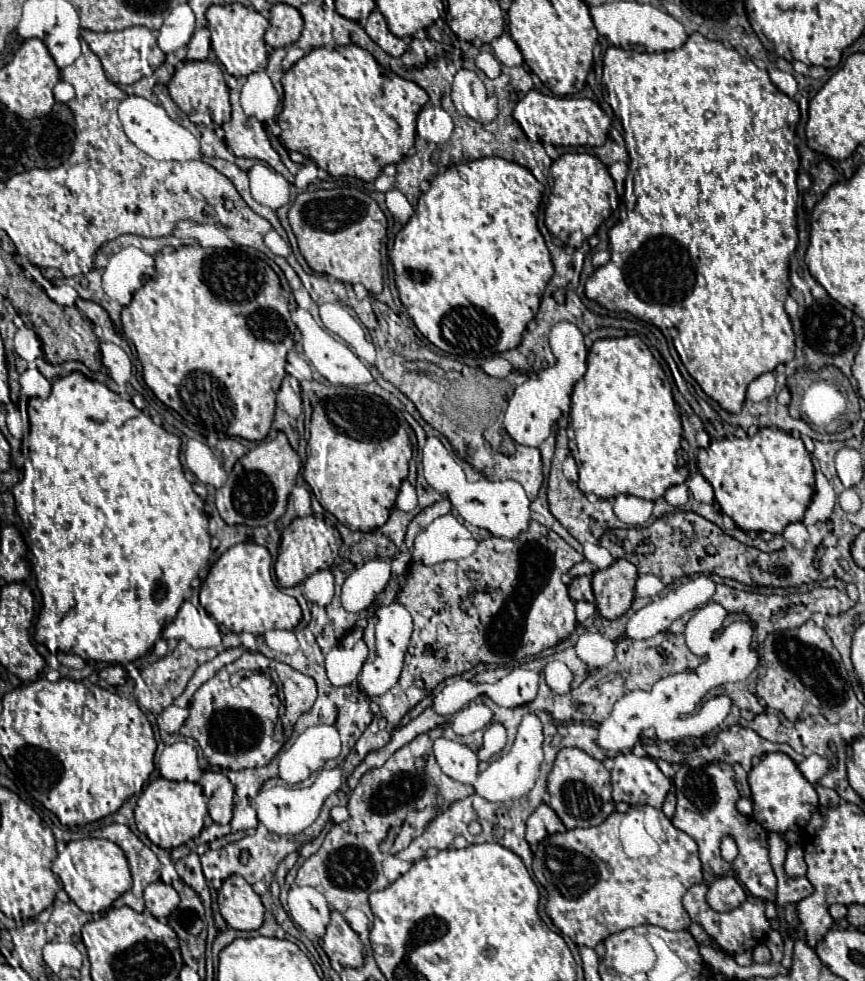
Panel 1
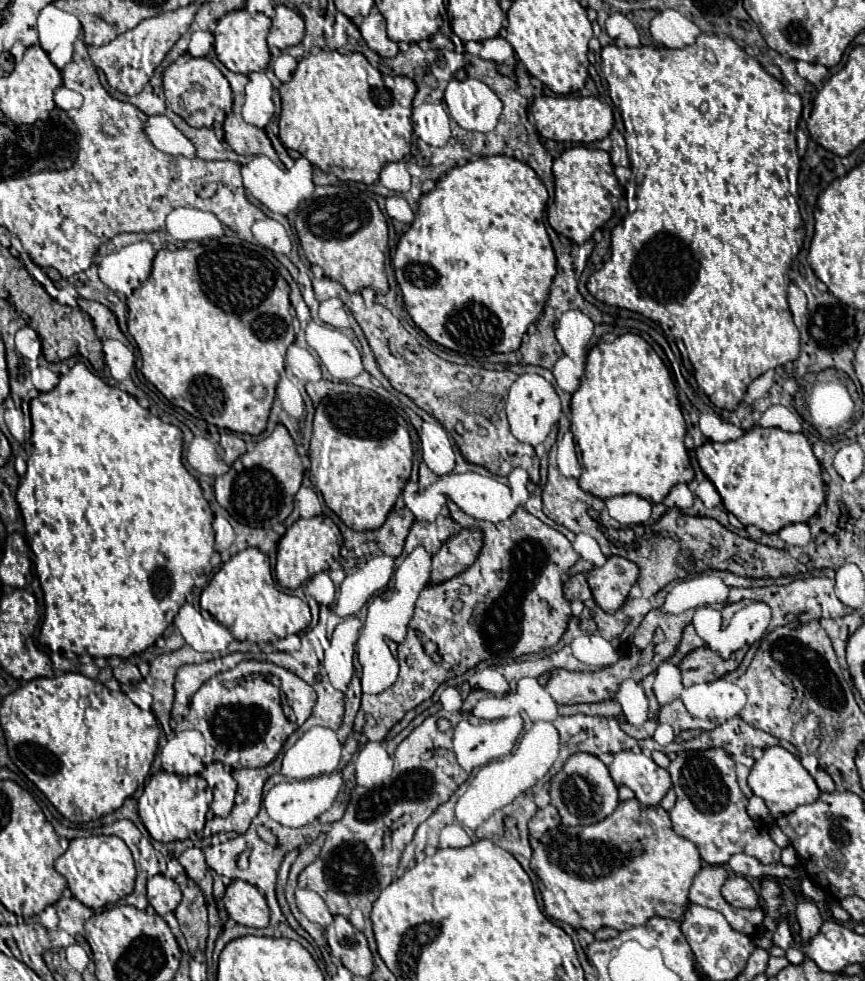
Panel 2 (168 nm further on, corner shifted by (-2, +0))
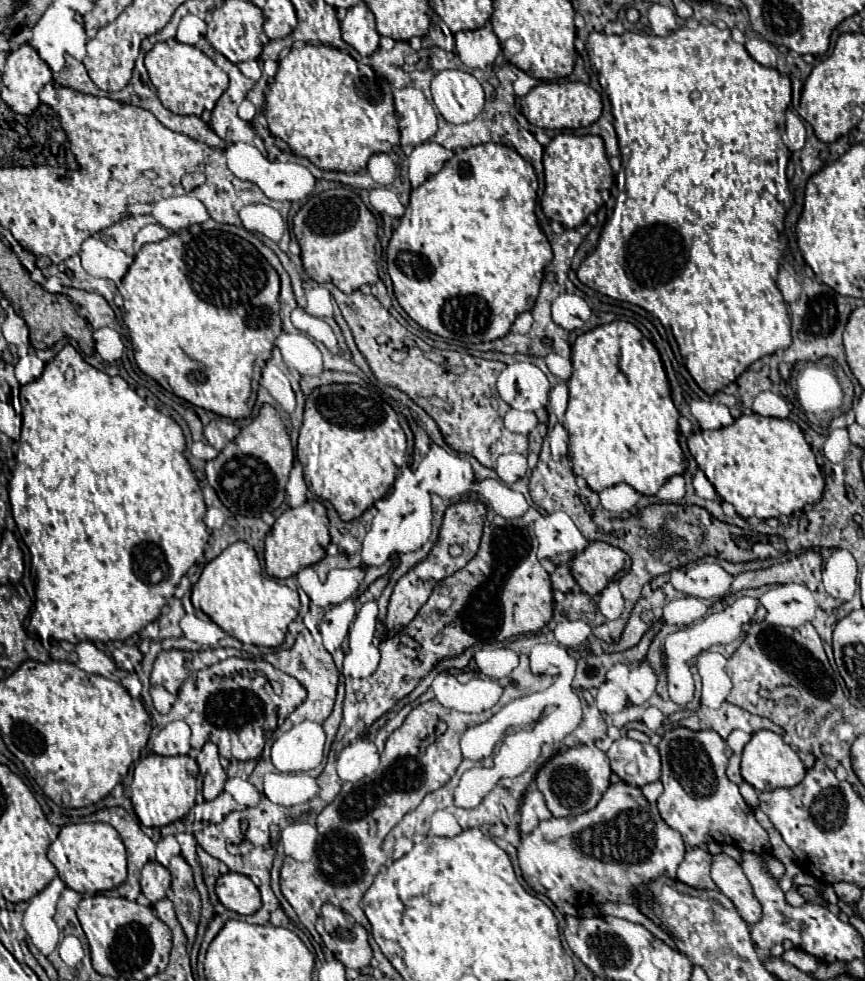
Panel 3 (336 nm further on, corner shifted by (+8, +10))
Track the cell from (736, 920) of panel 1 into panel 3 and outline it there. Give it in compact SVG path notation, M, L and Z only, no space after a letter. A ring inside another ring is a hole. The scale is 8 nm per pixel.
M690 848L678 866L678 880L696 890L716 890L710 878L712 854L706 848Z

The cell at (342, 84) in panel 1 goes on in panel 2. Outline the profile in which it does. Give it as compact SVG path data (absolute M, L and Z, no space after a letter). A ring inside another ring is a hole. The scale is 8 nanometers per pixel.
M324 52L310 54L298 62L288 84L280 86L282 112L280 112L280 140L286 148L298 150L308 162L322 172L334 174L346 182L374 184L384 164L398 162L410 154L412 146L412 98L416 86L410 78L384 76L362 54Z

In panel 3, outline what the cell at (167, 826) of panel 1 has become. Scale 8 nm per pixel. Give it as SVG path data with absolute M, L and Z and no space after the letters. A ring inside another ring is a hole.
M150 754L142 758L134 768L134 780L130 784L130 800L136 816L144 826L160 828L184 818L194 806L194 798L200 790L202 776L198 772L198 764L194 758Z

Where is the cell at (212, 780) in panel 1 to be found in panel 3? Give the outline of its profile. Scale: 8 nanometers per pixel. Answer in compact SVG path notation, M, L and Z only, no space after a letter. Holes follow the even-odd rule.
M206 742L196 758L200 774L204 778L202 794L206 800L214 800L224 790L224 784L228 780L224 768L220 766L219 758L218 747L212 742Z

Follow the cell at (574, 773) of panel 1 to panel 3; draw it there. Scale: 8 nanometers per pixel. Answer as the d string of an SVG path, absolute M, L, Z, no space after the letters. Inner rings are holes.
M574 746L564 754L548 760L536 774L538 790L544 794L552 816L578 816L592 810L610 786L608 756L596 746Z

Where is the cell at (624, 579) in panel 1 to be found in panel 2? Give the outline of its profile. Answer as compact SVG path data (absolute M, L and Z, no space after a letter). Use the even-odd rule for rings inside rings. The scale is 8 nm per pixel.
M610 556L604 566L592 568L586 578L596 604L604 612L616 612L638 578L638 566L622 556Z

